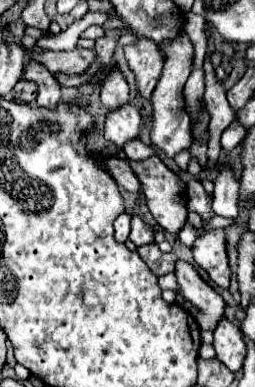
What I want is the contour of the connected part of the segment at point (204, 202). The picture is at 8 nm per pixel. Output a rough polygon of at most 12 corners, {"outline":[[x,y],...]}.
{"outline":[[197,178],[189,180],[189,210],[213,216],[211,196]]}

